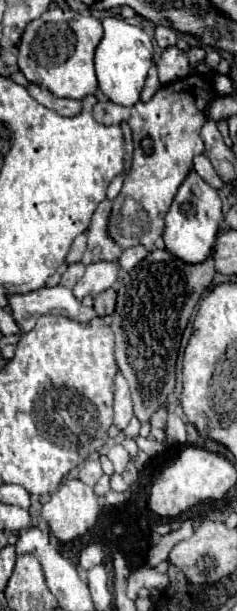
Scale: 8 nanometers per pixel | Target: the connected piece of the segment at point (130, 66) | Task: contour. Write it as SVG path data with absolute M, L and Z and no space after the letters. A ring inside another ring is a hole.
M116 16L104 18L102 26L104 26L104 38L100 40L100 44L96 48L96 56L94 56L100 90L114 104L134 106L140 100L140 92L142 92L146 74L152 66L152 52L154 52L152 40L142 28L132 26Z

